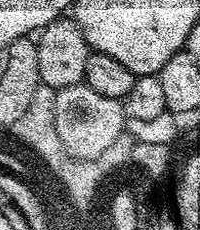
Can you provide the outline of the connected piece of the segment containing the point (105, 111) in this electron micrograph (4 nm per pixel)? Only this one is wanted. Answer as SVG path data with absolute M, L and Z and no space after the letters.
M84 82L76 85L68 85L64 89L53 92L54 113L52 120L57 133L66 140L66 145L70 151L76 155L92 156L97 155L102 159L107 151L118 138L128 123L128 116L123 104L112 97L103 97L100 93L88 89Z

